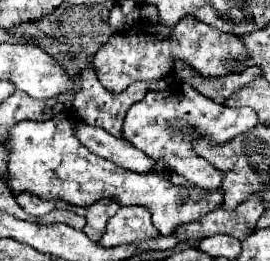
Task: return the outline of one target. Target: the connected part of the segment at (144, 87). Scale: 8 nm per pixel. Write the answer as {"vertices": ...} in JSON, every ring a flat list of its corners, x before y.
{"vertices":[[85,69,81,79,77,79,77,93,75,93,75,99,73,99,73,111,79,115,81,121,89,123,89,125,99,125,103,127,107,133,115,135,117,139,123,139,123,133,121,133,121,127,123,127,123,119,129,111,131,105,135,105,137,101,141,101,149,91,155,91,155,89,163,89,161,87,163,81,157,81,157,83,131,83,123,93,109,93,97,79,97,73,93,69]]}

